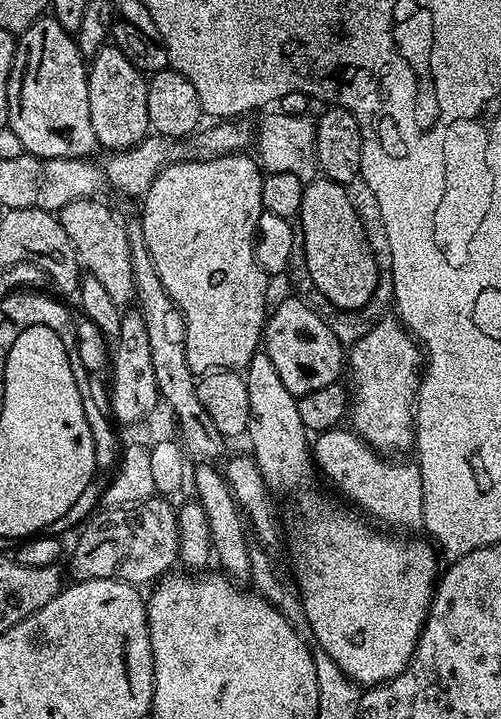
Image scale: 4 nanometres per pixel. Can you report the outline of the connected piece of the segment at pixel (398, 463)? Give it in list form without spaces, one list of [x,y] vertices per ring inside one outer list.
[[[344,426],[319,433],[311,445],[311,450],[319,475],[321,472],[350,503],[357,504],[352,506],[359,509],[365,517],[373,521],[376,519],[377,525],[385,524],[380,526],[388,530],[419,529],[423,525],[424,499],[419,464],[407,464],[404,458],[389,458],[377,452],[363,438]]]

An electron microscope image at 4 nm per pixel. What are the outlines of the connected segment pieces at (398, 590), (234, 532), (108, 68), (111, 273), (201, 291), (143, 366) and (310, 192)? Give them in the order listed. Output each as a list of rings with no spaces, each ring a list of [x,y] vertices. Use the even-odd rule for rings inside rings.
[[[308,492],[301,494],[300,508],[295,587],[310,622],[311,639],[320,643],[319,651],[334,658],[357,686],[384,684],[394,679],[411,662],[428,607],[432,605],[432,593],[438,583],[437,549],[427,539],[395,540],[395,535],[368,528],[369,521],[363,515],[343,512],[328,500],[312,500]]]
[[[200,462],[195,465],[196,473],[194,471],[190,476],[190,484],[196,487],[196,496],[200,499],[198,504],[199,511],[206,514],[206,522],[210,526],[210,538],[212,539],[212,555],[215,563],[218,565],[219,571],[223,575],[237,581],[244,582],[251,577],[252,567],[250,566],[250,536],[246,531],[246,521],[241,513],[240,507],[236,505],[236,499],[232,497],[232,492],[228,489],[228,481],[225,480],[223,473],[219,467],[213,466],[208,462]]]
[[[109,42],[98,50],[96,56],[91,57],[88,64],[88,89],[90,90],[90,122],[94,122],[96,143],[101,149],[123,150],[133,148],[137,142],[149,135],[148,111],[146,110],[146,94],[148,82],[145,73],[138,71],[130,58],[122,54],[122,50]]]
[[[96,199],[75,200],[62,206],[58,219],[62,230],[66,230],[66,238],[72,244],[79,267],[87,275],[98,278],[116,304],[128,306],[136,295],[128,229],[123,219],[120,221],[102,201]]]
[[[233,154],[231,156],[215,156],[209,160],[180,160],[177,164],[168,164],[154,178],[154,182],[144,193],[142,203],[144,203],[144,216],[139,217],[140,225],[144,227],[144,237],[146,246],[150,250],[150,258],[158,270],[158,278],[162,278],[162,286],[166,286],[166,294],[176,304],[176,309],[184,315],[184,325],[186,326],[186,362],[190,370],[197,374],[205,372],[215,372],[217,370],[243,370],[247,368],[250,358],[256,355],[262,344],[264,334],[264,322],[266,313],[269,311],[268,304],[268,283],[270,277],[267,272],[262,271],[256,264],[256,259],[252,253],[252,237],[256,234],[256,223],[262,206],[262,182],[265,173],[261,165],[257,163],[251,155]]]
[[[139,310],[128,311],[125,311],[120,317],[120,329],[114,337],[113,343],[116,345],[112,348],[112,404],[110,402],[110,412],[119,423],[121,420],[124,424],[136,424],[139,420],[146,419],[155,410],[156,404],[161,403],[161,398],[160,391],[154,382],[154,366],[150,362],[150,341],[146,335],[146,322],[142,322],[142,314]]]
[[[317,178],[307,181],[302,194],[302,206],[298,223],[302,226],[302,238],[306,250],[306,266],[310,270],[310,278],[314,278],[314,286],[326,299],[341,312],[353,314],[364,310],[372,300],[376,287],[380,284],[380,268],[372,261],[372,248],[368,245],[368,236],[364,233],[364,224],[348,197],[349,189],[338,181]]]

